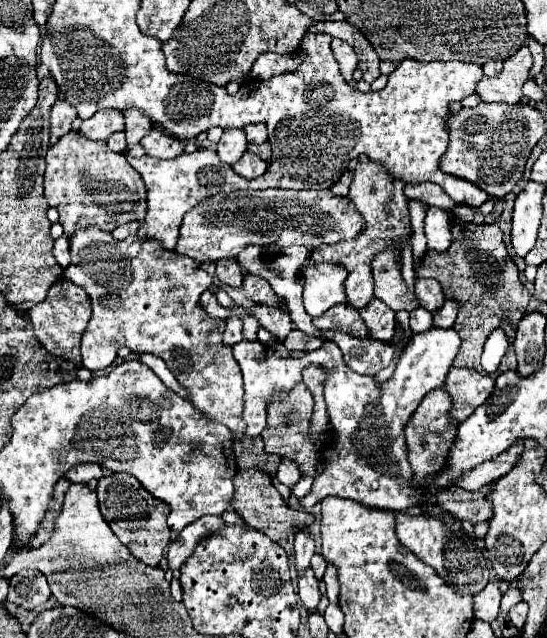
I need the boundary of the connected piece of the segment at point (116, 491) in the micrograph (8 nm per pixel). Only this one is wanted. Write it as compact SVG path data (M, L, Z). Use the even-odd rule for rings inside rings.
M111 474L99 478L97 484L97 496L99 496L99 508L103 518L109 522L111 530L115 536L121 538L121 542L131 550L131 554L149 564L149 566L159 566L159 560L169 544L171 532L167 526L167 516L169 516L169 506L165 502L159 502L153 498L135 476L131 474Z

